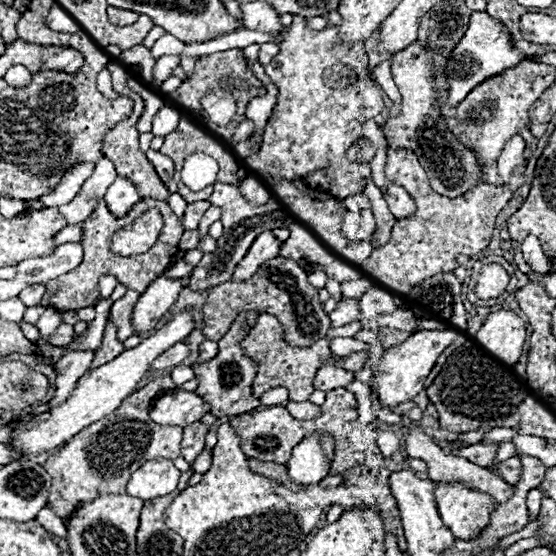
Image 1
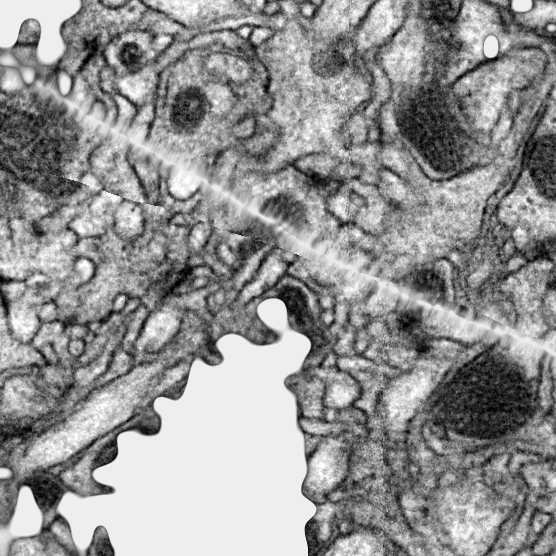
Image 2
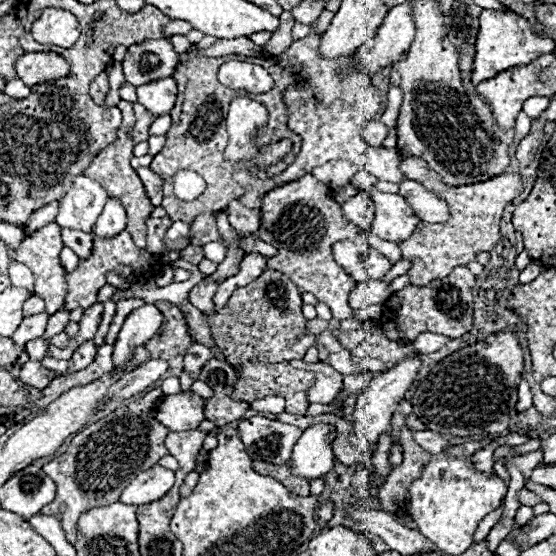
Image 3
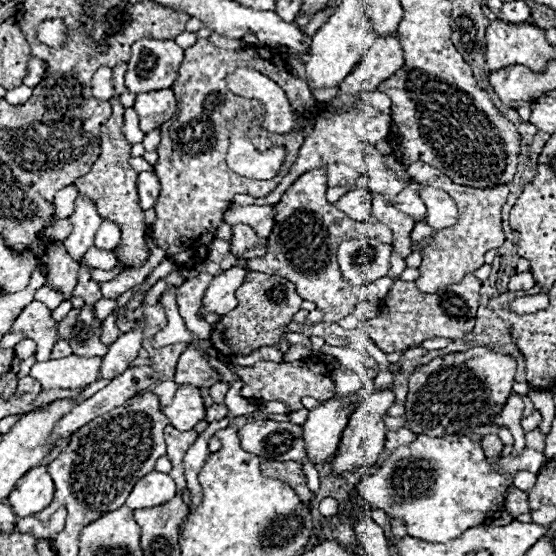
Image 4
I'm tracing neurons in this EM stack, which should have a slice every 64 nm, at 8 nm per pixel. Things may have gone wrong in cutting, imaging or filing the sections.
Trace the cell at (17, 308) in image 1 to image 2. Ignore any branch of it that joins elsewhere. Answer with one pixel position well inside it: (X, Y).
(23, 321)

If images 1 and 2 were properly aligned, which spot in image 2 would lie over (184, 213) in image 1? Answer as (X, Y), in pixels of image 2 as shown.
(192, 230)

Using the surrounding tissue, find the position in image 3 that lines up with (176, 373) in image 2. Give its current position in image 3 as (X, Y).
(159, 366)

